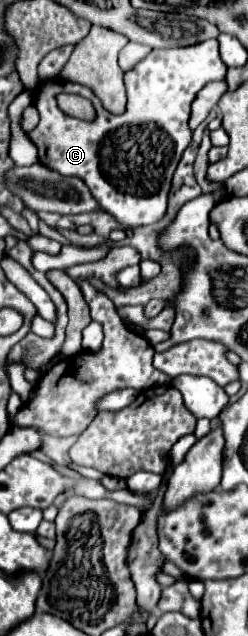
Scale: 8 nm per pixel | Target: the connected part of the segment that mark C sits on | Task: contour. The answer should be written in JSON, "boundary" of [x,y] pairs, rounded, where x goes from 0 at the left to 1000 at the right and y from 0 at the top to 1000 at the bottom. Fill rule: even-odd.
{"boundary":[[[863,60],[742,75],[613,79],[500,116],[516,164],[500,179],[476,182],[419,173],[411,160],[347,135],[266,126],[177,126],[137,154],[161,192],[105,214],[153,233],[161,258],[250,277],[331,280],[395,324],[427,336],[452,336],[492,355],[548,358],[613,352],[669,333],[694,274],[774,220],[758,198],[766,164],[839,129],[903,126],[911,110],[879,82],[879,63]],[[234,142],[355,154],[387,170],[387,186],[347,192],[258,179],[226,164]]]}

